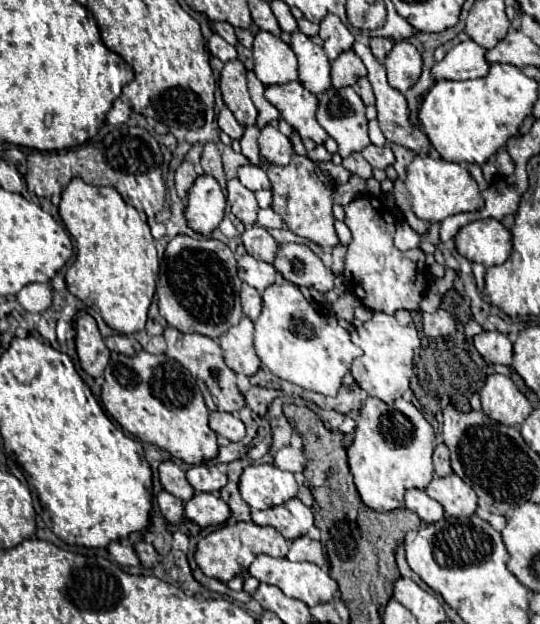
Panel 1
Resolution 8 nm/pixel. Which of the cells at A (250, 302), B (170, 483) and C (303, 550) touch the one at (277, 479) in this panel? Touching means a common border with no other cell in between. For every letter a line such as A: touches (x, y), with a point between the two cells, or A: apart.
A: apart
B: apart
C: apart

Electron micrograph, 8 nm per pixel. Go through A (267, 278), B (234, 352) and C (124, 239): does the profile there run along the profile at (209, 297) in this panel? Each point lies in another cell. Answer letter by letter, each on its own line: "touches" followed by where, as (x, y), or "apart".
A: touches (237, 272)
B: touches (231, 327)
C: touches (158, 274)

